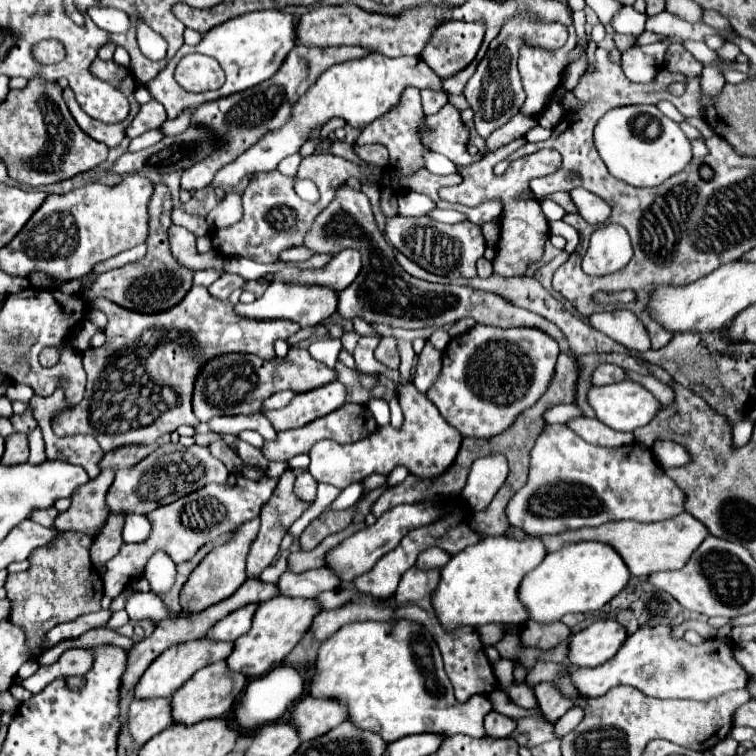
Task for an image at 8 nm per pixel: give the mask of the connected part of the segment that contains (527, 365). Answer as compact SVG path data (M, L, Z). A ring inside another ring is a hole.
M477 325L471 331L451 339L443 353L443 371L441 379L427 391L429 401L439 409L441 417L455 427L463 437L481 437L489 439L501 431L505 431L513 419L531 407L549 385L553 377L553 367L559 357L559 345L553 337L537 331L533 327L513 327L513 329L499 329L489 325Z

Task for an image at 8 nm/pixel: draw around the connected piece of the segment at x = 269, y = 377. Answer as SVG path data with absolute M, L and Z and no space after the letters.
M289 349L287 357L275 357L269 361L249 353L217 355L201 367L195 379L193 413L199 421L209 421L215 415L253 415L261 409L261 403L273 393L285 389L291 389L293 393L305 393L335 379L335 371L315 361L307 349Z

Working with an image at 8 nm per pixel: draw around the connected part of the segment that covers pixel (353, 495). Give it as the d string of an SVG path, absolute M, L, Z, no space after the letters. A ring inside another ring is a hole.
M361 481L352 483L342 490L339 496L332 502L332 504L325 510L344 510L353 506L363 494L363 486Z

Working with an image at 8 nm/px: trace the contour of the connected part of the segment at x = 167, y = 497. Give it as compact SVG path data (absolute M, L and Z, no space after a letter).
M165 443L139 463L117 469L115 481L107 491L107 507L111 515L117 513L149 513L161 505L169 505L209 483L225 483L229 477L227 467L211 455L207 445L183 447L181 443Z

